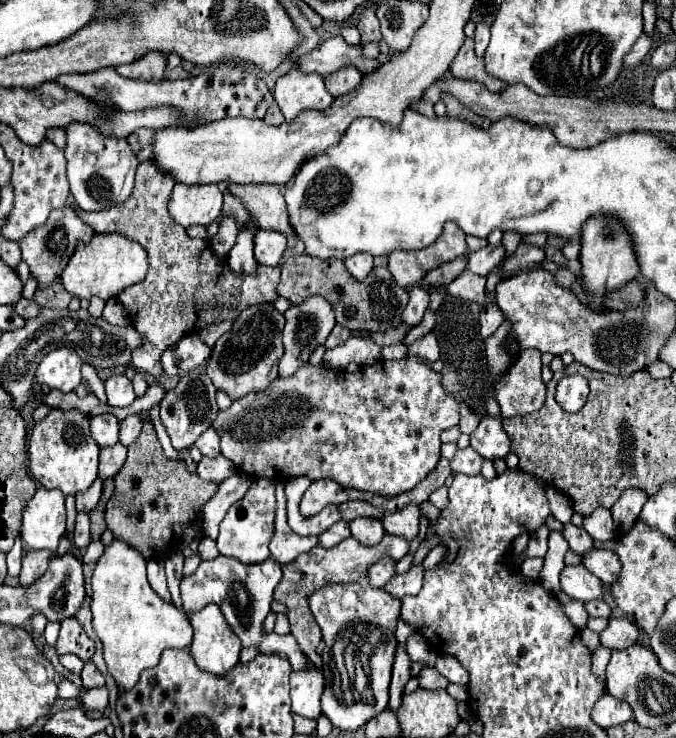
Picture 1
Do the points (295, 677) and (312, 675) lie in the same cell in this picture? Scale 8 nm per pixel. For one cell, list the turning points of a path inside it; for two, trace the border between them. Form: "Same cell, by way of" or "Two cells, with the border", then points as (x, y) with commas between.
Same cell, by way of (303, 678)

